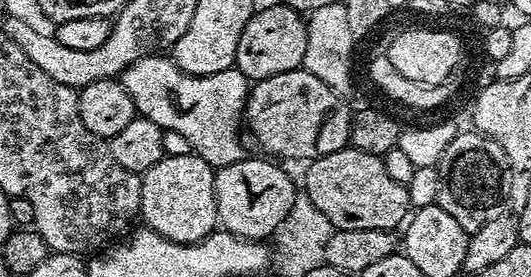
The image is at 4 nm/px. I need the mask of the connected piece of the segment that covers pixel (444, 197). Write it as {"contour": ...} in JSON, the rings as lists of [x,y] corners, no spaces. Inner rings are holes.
{"contour":[[[458,132],[450,144],[446,144],[446,152],[442,152],[438,169],[438,196],[436,205],[441,206],[471,236],[487,224],[494,211],[502,201],[502,187],[506,182],[508,155],[494,144],[485,134],[475,132]]]}

